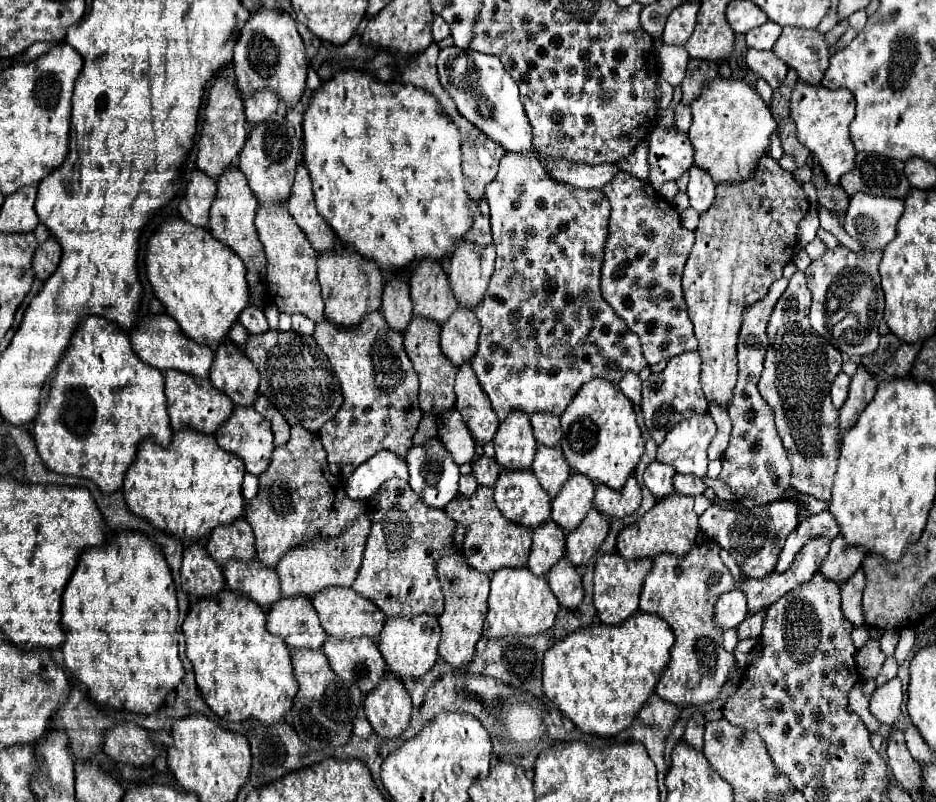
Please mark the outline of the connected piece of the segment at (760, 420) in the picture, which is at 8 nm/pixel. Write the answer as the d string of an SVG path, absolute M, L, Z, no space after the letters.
M785 277L777 279L769 287L769 293L761 301L757 301L751 309L747 309L743 327L739 331L739 343L737 343L739 379L735 383L733 399L729 401L729 409L727 409L733 431L731 431L727 453L723 455L723 469L719 473L719 479L733 491L733 499L747 509L757 507L757 505L769 505L773 501L795 495L791 487L791 463L787 459L787 451L775 427L775 421L773 421L775 415L769 403L761 397L757 389L757 383L763 373L763 359L769 349L767 323L785 287L787 287L787 279Z

